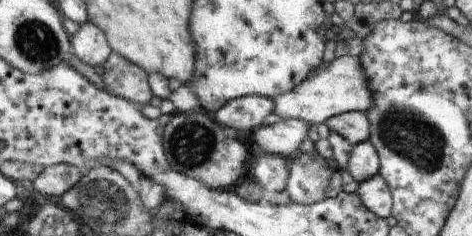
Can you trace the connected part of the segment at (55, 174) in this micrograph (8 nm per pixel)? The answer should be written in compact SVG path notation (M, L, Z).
M61 164L44 168L32 183L32 187L43 195L61 195L67 192L81 177L82 173L72 164Z

